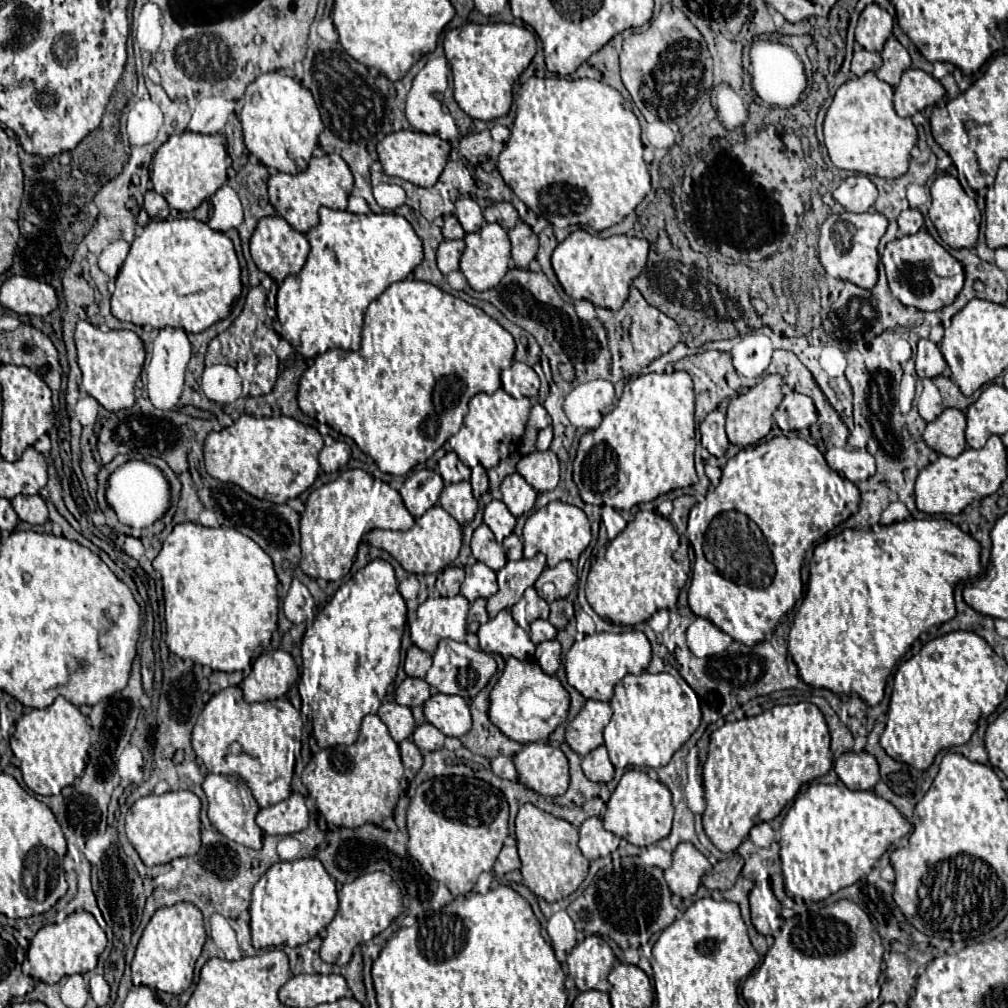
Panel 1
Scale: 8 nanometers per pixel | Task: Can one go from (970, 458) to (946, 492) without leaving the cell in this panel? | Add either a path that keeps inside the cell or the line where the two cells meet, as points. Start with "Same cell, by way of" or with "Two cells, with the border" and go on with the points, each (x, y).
Same cell, by way of (946, 469), (942, 491)

